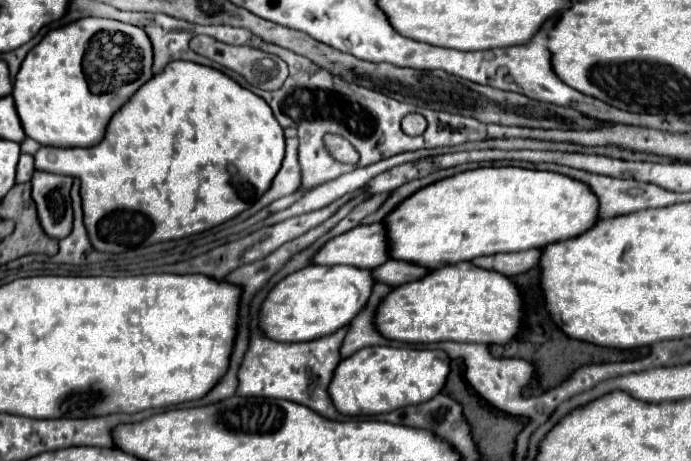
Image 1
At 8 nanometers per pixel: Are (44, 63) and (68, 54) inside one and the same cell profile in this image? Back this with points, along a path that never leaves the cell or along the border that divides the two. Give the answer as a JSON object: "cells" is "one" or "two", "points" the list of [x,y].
{"cells":"one","points":[[56,56]]}

